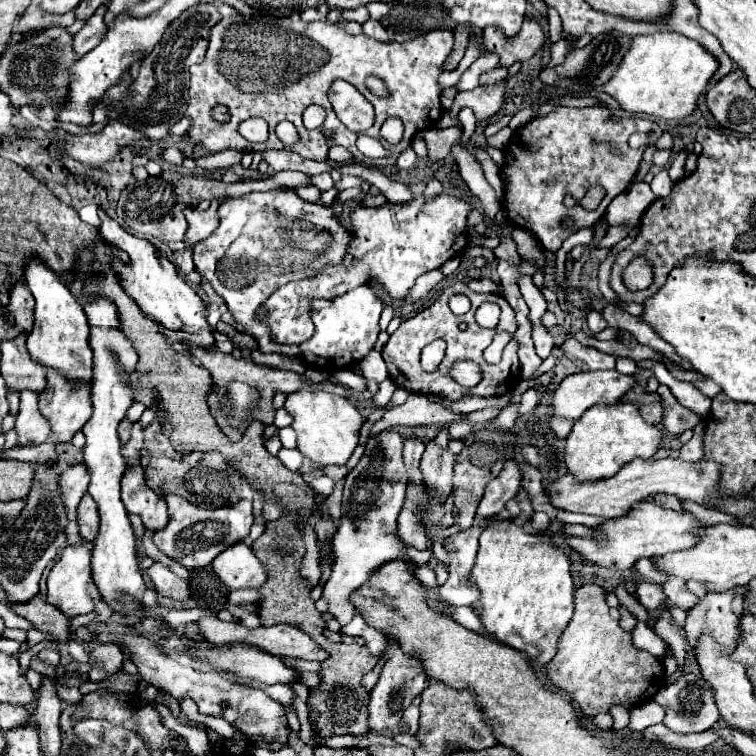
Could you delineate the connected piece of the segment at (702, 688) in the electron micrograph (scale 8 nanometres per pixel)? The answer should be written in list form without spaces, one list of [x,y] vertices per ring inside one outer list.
[[[684,674],[682,678],[678,678],[674,684],[664,686],[654,700],[664,708],[666,716],[664,716],[664,724],[678,734],[692,734],[692,732],[704,732],[710,730],[718,720],[720,720],[720,712],[716,708],[714,702],[714,690],[712,686],[702,680],[700,674]]]

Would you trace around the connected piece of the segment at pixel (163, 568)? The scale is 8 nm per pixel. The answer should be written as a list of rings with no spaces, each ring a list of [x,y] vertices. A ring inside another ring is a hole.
[[[154,562],[146,574],[150,576],[154,588],[162,594],[162,596],[168,596],[168,598],[174,598],[174,600],[186,600],[190,596],[190,590],[188,590],[188,582],[178,578],[170,566],[162,564],[162,562]]]

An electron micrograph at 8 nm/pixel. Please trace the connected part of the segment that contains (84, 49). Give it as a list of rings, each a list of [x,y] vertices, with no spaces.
[[[100,6],[86,22],[86,26],[74,36],[74,50],[76,54],[88,54],[92,48],[96,48],[98,42],[102,42],[102,38],[108,32],[108,26],[104,22],[104,14],[106,14],[106,6]]]

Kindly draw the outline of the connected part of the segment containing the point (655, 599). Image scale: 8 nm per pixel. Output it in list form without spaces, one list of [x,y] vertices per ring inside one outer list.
[[[640,582],[638,588],[636,588],[636,596],[638,596],[638,602],[646,608],[646,610],[654,610],[656,606],[660,606],[664,602],[664,592],[660,590],[660,584],[654,584],[654,582]]]

